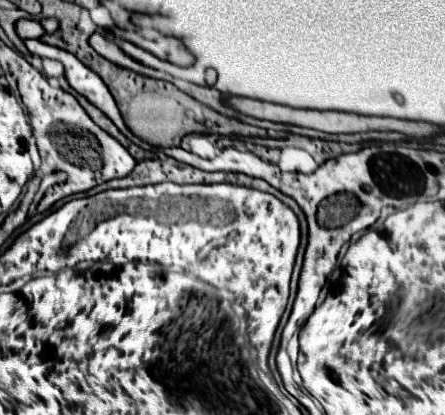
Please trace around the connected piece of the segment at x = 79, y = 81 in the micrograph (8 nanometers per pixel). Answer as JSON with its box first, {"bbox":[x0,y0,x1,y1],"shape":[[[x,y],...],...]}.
{"bbox":[25,40,121,124],"shape":[[[25,40],[25,46],[31,54],[39,54],[41,58],[59,60],[65,66],[65,78],[67,78],[69,86],[75,92],[79,92],[81,96],[85,96],[91,104],[95,104],[95,108],[105,112],[117,124],[117,118],[121,118],[119,108],[117,108],[111,92],[107,92],[107,86],[103,84],[103,80],[99,76],[95,76],[95,72],[91,72],[85,64],[75,60],[75,56],[71,56],[67,50],[43,44],[41,40]]]}

